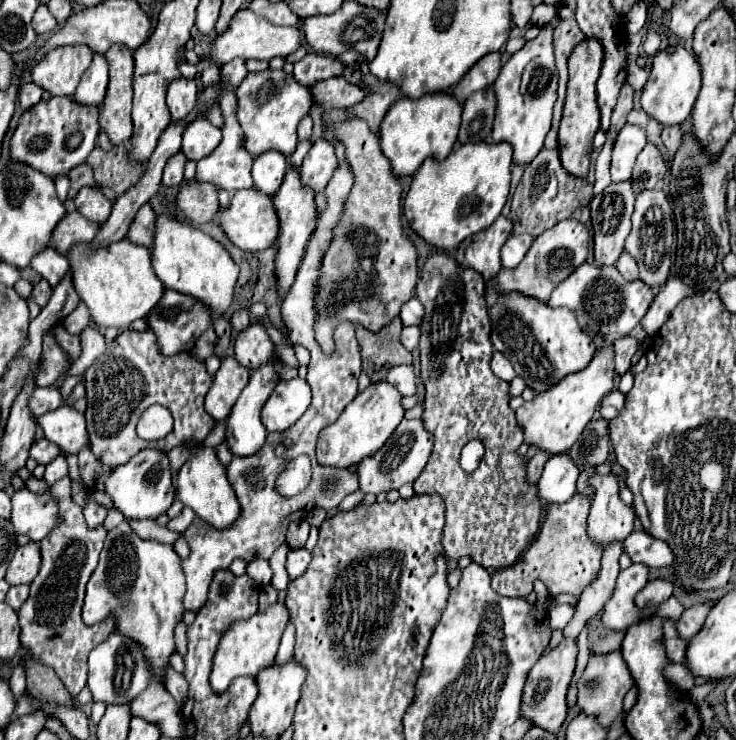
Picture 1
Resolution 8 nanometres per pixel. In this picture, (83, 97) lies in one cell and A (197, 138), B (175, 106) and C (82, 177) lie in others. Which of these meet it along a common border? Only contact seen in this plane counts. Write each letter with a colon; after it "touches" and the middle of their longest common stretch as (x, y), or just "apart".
A: apart
B: apart
C: apart

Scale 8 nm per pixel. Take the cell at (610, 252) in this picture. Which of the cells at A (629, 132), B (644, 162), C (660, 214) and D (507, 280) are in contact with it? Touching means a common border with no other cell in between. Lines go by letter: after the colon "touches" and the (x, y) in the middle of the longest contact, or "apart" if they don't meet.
A: touches (620, 181)
B: touches (631, 187)
C: touches (630, 222)
D: touches (590, 238)

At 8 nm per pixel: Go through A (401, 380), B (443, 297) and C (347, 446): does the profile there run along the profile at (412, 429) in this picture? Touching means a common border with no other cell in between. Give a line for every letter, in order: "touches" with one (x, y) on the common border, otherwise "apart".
A: apart
B: touches (431, 448)
C: touches (382, 444)

